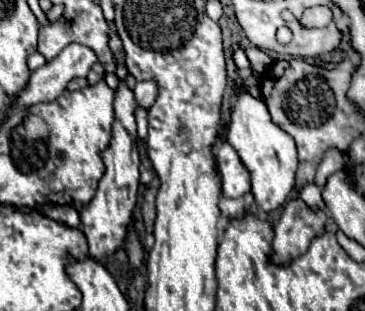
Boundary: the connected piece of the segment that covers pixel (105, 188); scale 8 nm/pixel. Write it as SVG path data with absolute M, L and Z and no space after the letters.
M107 22L107 26L109 26L109 48L111 48L113 60L115 60L115 74L121 82L115 88L115 100L113 100L115 120L113 120L111 142L101 152L101 158L105 164L105 174L99 182L99 188L97 188L93 200L89 202L89 206L85 206L81 210L81 224L83 224L83 234L87 238L87 244L89 244L89 256L97 258L97 260L103 260L105 256L113 254L115 250L119 250L123 246L125 232L127 232L127 226L133 216L135 196L137 196L137 188L139 188L139 164L141 164L139 148L137 148L137 124L135 124L137 104L133 98L133 90L125 84L125 76L127 76L125 52L123 52L121 38L115 30L115 24Z

